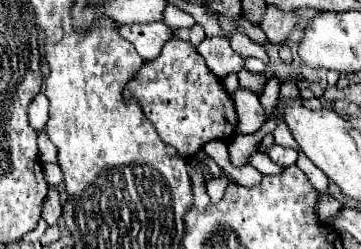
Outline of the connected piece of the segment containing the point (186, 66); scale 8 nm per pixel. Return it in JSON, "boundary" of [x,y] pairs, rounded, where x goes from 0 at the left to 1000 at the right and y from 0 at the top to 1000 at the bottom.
{"boundary":[[[496,153],[468,161],[429,241],[396,257],[380,305],[346,345],[346,386],[357,378],[385,402],[446,562],[490,594],[507,635],[540,627],[584,562],[634,554],[657,514],[651,426],[612,321],[579,289],[562,225]]]}

